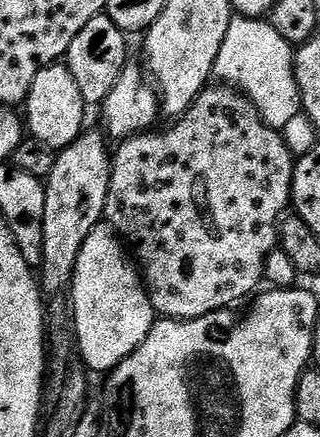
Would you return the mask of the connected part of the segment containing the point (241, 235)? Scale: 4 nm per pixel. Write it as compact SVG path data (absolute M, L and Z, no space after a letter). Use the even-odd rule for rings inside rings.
M224 84L210 85L198 96L189 111L170 126L173 126L170 130L158 129L156 132L136 134L135 137L125 139L116 147L115 153L112 155L111 188L105 205L104 221L112 226L127 243L128 249L139 267L139 273L145 283L145 291L149 294L154 311L161 318L191 320L199 316L207 316L216 310L236 307L235 304L240 298L247 297L246 299L248 299L258 289L256 286L262 285L267 256L279 246L278 223L286 217L293 201L295 156L287 148L281 131L266 126L265 121L259 116L259 112L251 105L249 99Z

